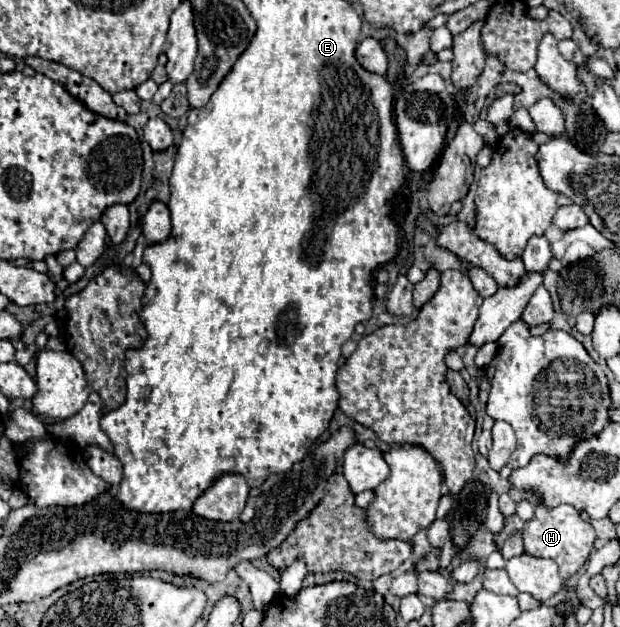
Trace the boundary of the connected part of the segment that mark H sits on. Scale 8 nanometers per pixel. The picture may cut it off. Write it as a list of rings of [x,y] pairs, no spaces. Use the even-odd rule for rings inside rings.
[[[537,504],[535,516],[529,522],[525,522],[523,534],[525,534],[525,542],[527,542],[527,554],[555,560],[563,580],[567,580],[569,576],[579,572],[579,568],[589,558],[589,552],[595,542],[593,526],[585,518],[581,518],[581,514],[569,504],[561,504],[555,508],[547,508],[545,504]]]

